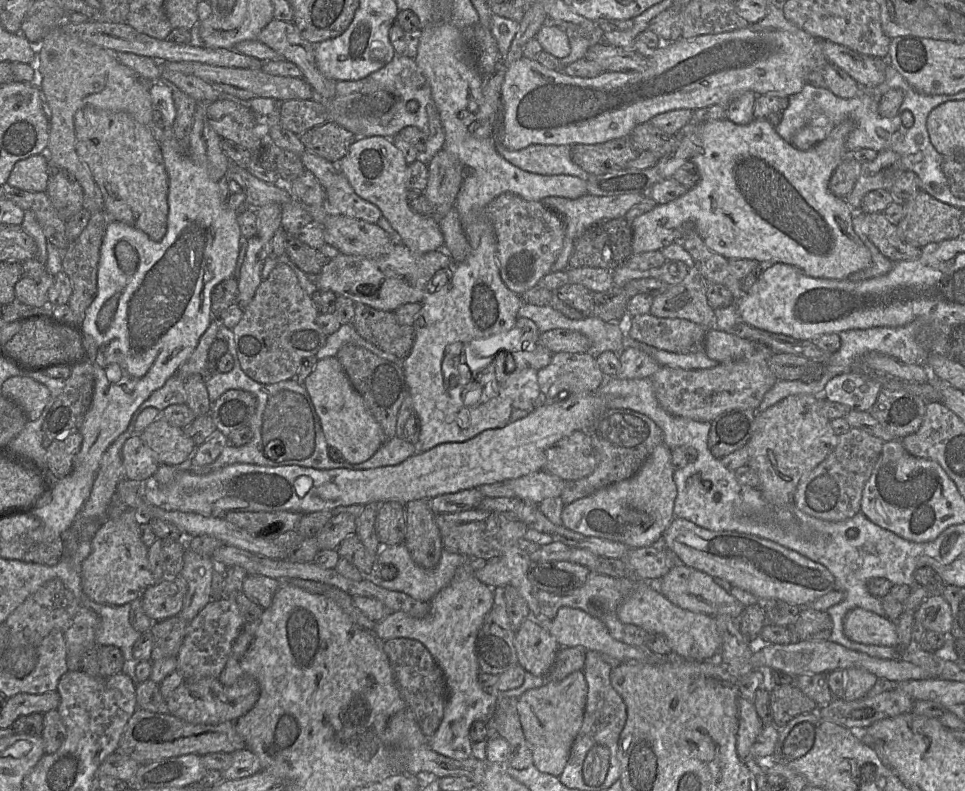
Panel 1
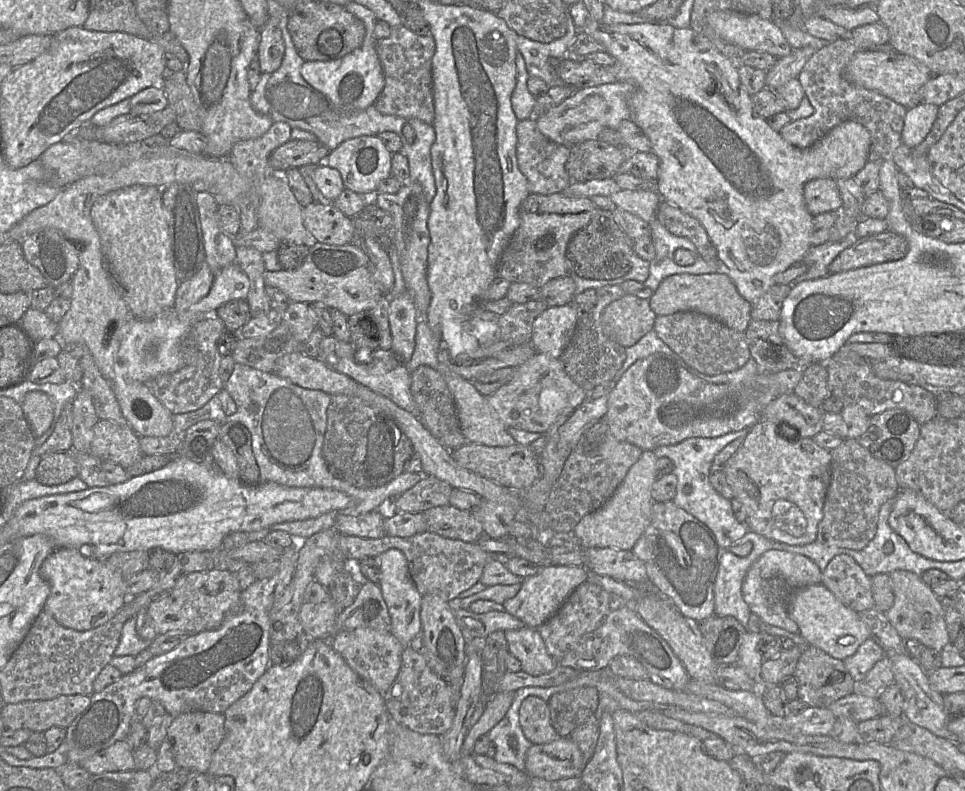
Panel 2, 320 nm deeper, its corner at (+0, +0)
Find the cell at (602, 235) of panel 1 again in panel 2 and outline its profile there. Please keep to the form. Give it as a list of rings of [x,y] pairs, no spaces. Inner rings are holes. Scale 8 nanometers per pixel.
[[[596,209],[590,221],[570,239],[566,258],[579,277],[592,280],[611,280],[624,276],[630,270],[630,257],[634,254],[633,240],[614,219],[609,210]]]

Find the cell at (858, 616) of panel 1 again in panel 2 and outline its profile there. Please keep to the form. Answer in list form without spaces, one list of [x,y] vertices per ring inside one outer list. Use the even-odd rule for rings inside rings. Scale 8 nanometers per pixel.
[[[823,584],[807,585],[791,592],[788,600],[789,617],[798,625],[799,634],[806,644],[813,645],[833,658],[844,660],[853,655],[858,647],[870,636],[868,627],[859,618],[858,612],[841,603]]]

